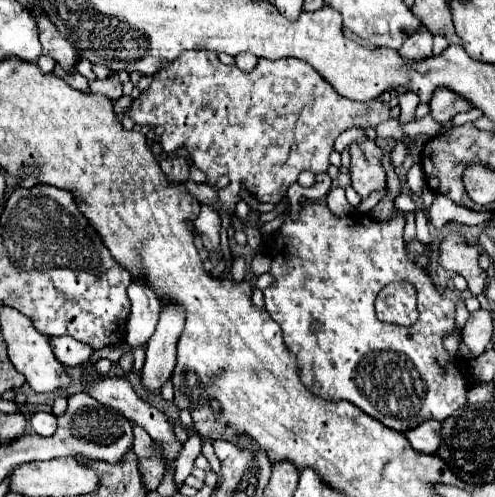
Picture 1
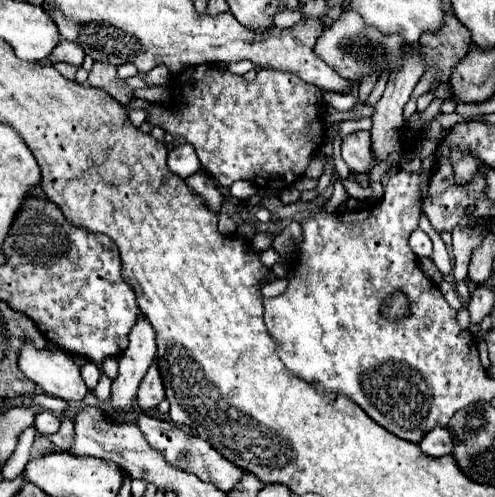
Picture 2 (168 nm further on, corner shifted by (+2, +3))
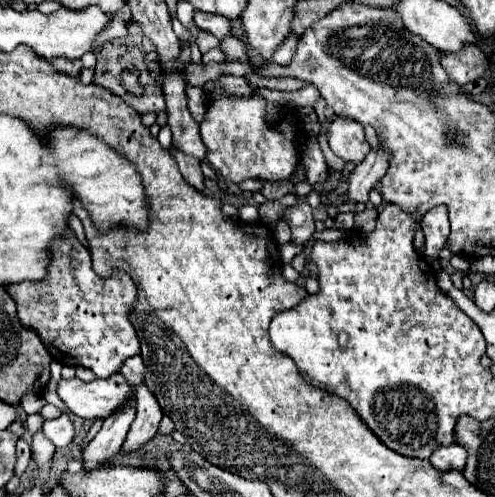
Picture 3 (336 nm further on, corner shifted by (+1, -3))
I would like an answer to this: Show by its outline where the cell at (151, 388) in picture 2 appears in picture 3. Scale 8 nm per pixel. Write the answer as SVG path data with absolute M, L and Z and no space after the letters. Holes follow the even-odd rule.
M136 386L136 418L128 430L122 452L136 452L146 446L162 420L162 410L146 386Z

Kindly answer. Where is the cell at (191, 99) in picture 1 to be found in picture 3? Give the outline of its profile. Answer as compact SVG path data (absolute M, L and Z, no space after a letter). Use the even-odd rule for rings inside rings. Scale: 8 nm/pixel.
M262 96L250 98L222 98L208 106L204 122L200 124L202 142L208 148L206 160L226 180L240 184L248 178L258 180L290 180L298 166L298 146L302 124L298 116L290 116L280 124L266 124L266 100Z

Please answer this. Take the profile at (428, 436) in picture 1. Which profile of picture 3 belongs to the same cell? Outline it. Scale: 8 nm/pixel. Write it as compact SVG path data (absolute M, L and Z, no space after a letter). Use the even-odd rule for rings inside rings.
M452 444L452 446L440 446L432 458L430 464L440 470L440 472L450 472L450 470L464 470L466 466L466 450L460 444Z

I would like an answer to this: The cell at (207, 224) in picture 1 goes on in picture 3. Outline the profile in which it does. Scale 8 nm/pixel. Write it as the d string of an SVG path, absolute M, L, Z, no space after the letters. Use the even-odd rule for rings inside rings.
M170 146L170 152L176 158L184 180L190 182L196 190L202 190L204 188L204 176L202 176L202 170L200 170L200 160L194 158L194 156L188 156L188 154L180 152L180 150L176 150L174 146Z

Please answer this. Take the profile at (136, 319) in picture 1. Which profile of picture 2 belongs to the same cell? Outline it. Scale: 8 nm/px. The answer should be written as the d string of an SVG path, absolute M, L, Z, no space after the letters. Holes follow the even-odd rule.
M143 312L137 314L137 322L129 332L129 346L119 358L119 374L113 380L111 402L117 410L131 410L137 396L139 382L143 380L151 360L155 358L155 332Z

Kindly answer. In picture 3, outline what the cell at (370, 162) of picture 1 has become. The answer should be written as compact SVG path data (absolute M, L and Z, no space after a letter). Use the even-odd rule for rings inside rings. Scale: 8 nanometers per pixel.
M334 116L330 120L328 144L336 156L352 164L360 164L370 152L370 146L364 138L364 126L344 116Z

